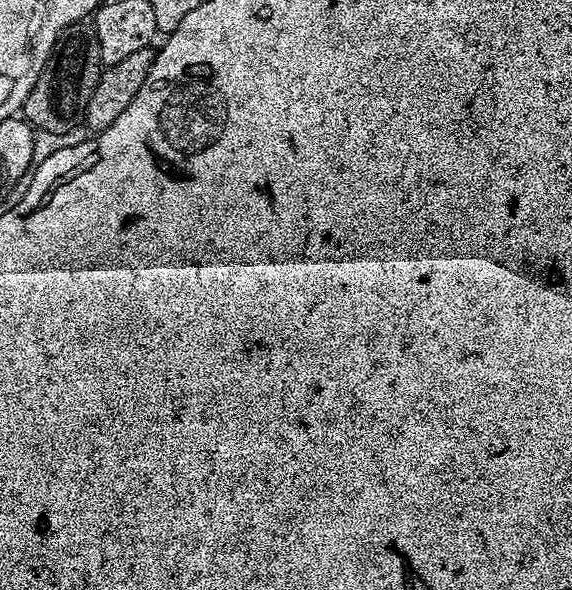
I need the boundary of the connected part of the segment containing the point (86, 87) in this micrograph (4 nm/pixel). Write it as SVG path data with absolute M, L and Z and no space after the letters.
M78 22L59 34L31 94L25 100L24 119L34 129L54 132L64 137L76 124L82 123L85 107L99 82L103 65L99 54L99 38L92 23Z

